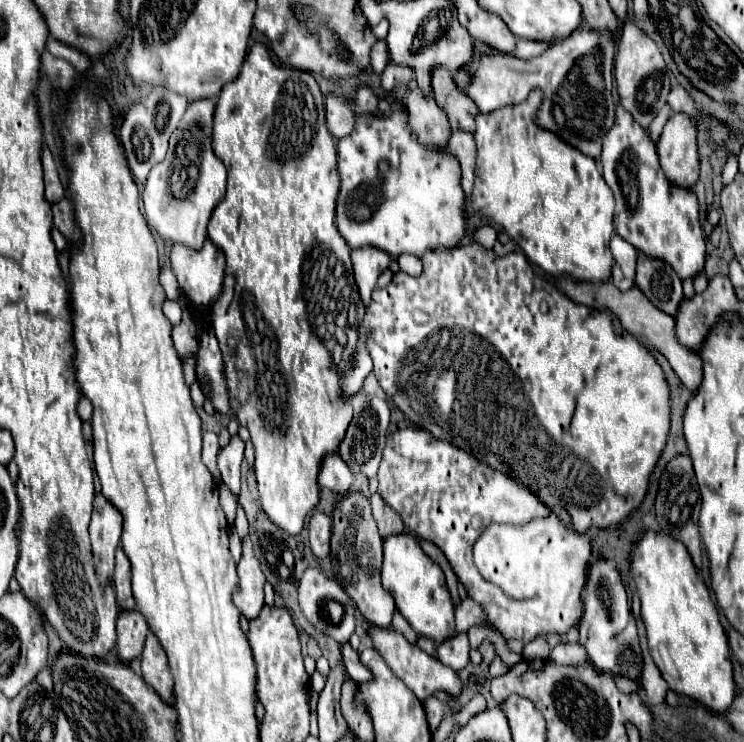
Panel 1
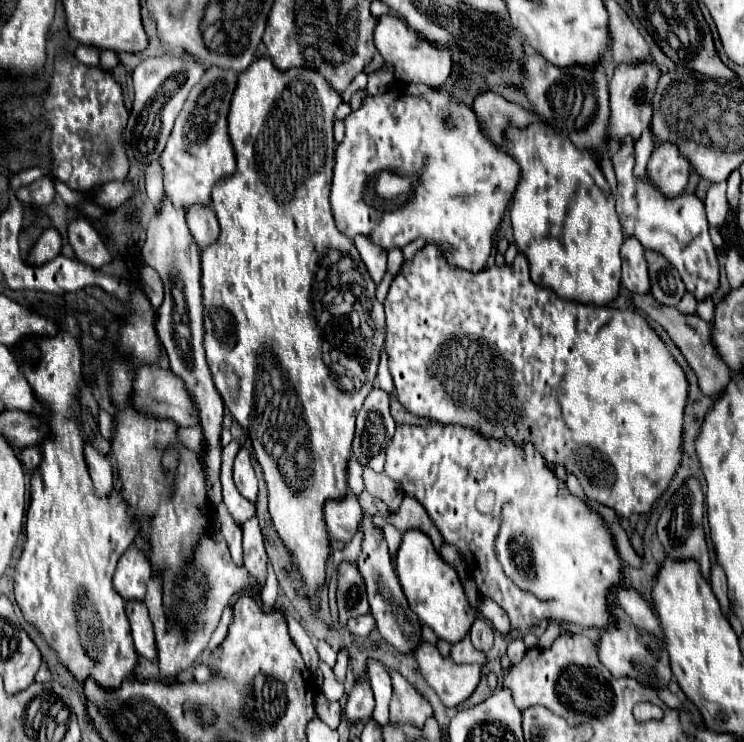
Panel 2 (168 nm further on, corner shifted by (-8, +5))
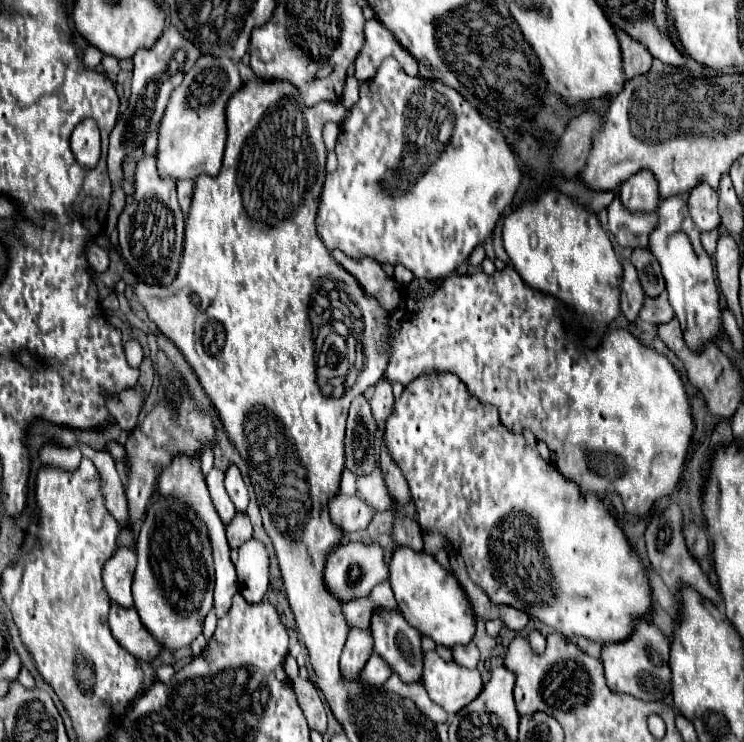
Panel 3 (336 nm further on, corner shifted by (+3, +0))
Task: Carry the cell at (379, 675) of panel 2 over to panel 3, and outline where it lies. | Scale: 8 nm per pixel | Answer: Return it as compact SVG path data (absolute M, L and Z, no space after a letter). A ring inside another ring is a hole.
M374 652L362 670L362 680L366 686L382 686L390 678L390 666Z

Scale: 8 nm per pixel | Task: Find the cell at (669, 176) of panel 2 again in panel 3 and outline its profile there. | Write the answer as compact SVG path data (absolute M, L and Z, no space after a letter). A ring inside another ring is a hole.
M640 170L620 186L622 204L634 212L652 214L660 204L660 190L656 176L650 170Z

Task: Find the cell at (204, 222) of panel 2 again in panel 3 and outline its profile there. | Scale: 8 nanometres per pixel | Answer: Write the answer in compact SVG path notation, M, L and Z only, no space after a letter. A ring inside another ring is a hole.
M178 182L178 202L180 202L180 208L184 214L188 214L190 210L190 202L192 202L192 188L194 184L192 182Z

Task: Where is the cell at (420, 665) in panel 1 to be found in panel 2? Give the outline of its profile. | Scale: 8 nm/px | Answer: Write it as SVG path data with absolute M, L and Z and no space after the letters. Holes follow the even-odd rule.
M423 641L413 657L417 659L425 681L437 691L445 707L457 707L463 703L481 681L479 665L459 665L451 657L443 657L431 643Z

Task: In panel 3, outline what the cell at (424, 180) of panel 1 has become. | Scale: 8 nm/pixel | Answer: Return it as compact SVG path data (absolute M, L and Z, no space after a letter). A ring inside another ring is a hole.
M386 58L378 70L378 74L364 82L362 90L360 90L360 100L358 104L348 110L346 118L340 124L340 134L336 140L336 148L334 148L336 156L338 156L338 168L330 174L326 174L326 182L322 186L322 194L320 194L320 204L318 204L318 214L316 214L316 232L320 236L320 240L324 242L324 246L328 250L340 248L342 252L346 252L350 258L362 258L362 256L370 256L374 260L388 262L392 266L402 264L408 270L414 272L416 278L424 278L424 280L438 280L438 278L448 278L452 276L462 264L468 262L470 254L474 252L474 248L478 244L484 244L488 236L492 236L492 230L498 222L498 218L502 216L502 212L506 210L506 206L512 202L518 186L520 186L520 166L518 160L508 144L508 140L496 130L492 128L480 114L478 110L456 90L448 88L444 82L440 80L426 80L426 78L412 78L408 76L394 58ZM430 148L442 148L438 150L438 156L434 158L430 152ZM386 180L400 180L400 190L398 192L390 192L386 188Z

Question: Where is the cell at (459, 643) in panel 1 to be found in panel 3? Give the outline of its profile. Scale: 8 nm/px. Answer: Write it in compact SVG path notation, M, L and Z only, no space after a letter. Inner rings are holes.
M470 642L466 646L452 648L452 658L456 664L460 664L464 668L476 668L478 660L480 660L480 652L478 652L478 646L474 642Z

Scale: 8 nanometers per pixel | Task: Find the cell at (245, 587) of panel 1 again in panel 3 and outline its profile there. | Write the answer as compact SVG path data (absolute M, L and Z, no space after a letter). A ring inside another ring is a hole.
M238 512L234 516L234 520L226 526L226 538L228 538L230 548L234 548L234 550L238 550L244 542L252 540L252 526L244 512Z

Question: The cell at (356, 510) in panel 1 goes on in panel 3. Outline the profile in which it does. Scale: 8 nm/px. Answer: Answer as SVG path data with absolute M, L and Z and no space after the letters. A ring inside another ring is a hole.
M376 610L372 614L370 632L374 638L374 650L404 682L420 680L420 634L404 620L398 610Z

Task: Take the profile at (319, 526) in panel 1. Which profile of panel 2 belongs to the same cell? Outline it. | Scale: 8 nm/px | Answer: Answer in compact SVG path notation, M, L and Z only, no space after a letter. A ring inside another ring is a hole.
M345 497L341 501L325 503L325 523L331 539L349 543L359 529L361 517L363 517L363 509L357 497Z

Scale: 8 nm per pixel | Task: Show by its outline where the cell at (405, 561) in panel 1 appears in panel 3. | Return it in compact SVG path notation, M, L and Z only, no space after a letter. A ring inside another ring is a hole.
M396 546L390 562L390 584L398 602L398 610L404 614L406 622L412 624L420 634L430 636L436 644L454 648L458 644L468 644L474 636L476 616L470 610L470 602L458 580L426 552L414 552L406 546Z

